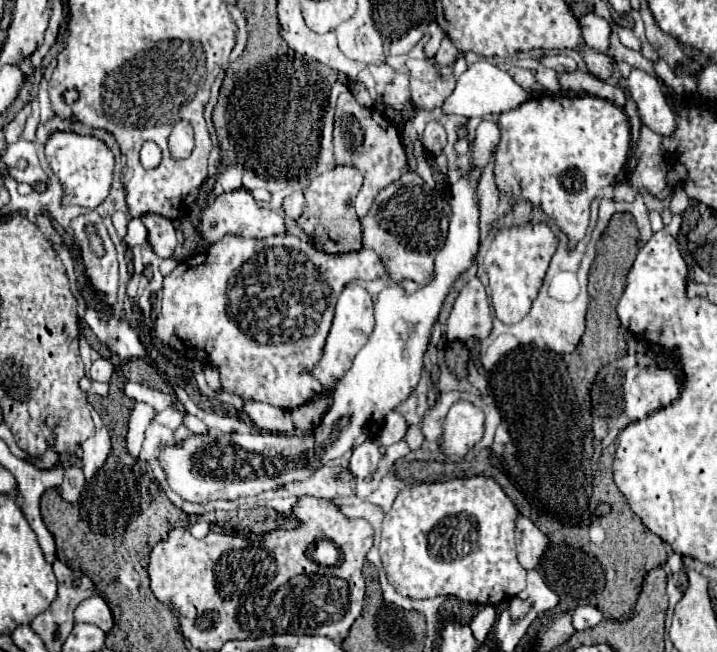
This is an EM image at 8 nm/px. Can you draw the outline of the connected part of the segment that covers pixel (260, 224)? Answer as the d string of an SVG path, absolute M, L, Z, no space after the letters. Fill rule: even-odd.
M237 189L231 193L223 193L219 197L215 197L213 203L207 205L205 215L203 215L203 229L201 235L209 241L209 243L217 243L225 233L235 233L235 235L243 235L243 237L255 237L255 239L265 239L271 235L285 235L287 227L285 227L285 217L259 205L253 195L245 189Z

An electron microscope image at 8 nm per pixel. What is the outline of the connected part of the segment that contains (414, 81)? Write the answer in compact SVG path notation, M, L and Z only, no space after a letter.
M407 59L411 99L419 111L437 109L455 89L451 67L441 67L431 59Z

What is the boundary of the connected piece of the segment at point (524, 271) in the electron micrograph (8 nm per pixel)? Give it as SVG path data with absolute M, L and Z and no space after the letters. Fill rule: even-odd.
M547 223L527 225L519 229L503 229L493 239L485 255L485 271L489 273L491 303L495 315L505 325L513 325L529 313L531 303L537 297L539 287L543 283L549 261L555 253L555 247L557 247L557 237Z

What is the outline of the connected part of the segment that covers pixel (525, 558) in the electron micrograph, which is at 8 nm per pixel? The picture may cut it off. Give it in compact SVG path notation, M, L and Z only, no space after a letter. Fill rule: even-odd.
M517 515L515 525L515 543L517 543L517 559L525 569L537 567L543 551L547 547L547 535L541 533L533 521L525 515Z

